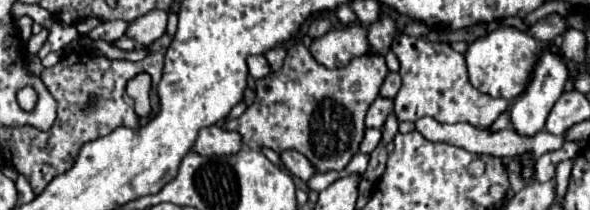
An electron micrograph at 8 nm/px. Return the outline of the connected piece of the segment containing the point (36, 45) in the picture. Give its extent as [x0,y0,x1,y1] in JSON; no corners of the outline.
[25,28,48,55]

